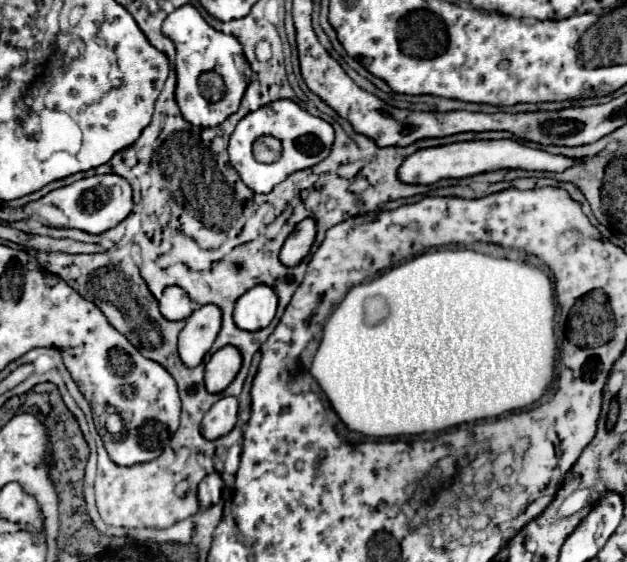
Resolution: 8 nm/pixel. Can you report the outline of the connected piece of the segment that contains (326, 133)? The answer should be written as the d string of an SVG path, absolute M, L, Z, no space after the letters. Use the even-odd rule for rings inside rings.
M276 100L276 102L270 102L268 106L258 108L256 112L250 112L238 122L234 134L230 136L228 152L230 152L232 166L236 168L236 172L240 174L246 186L250 186L254 192L270 192L272 186L282 182L292 172L306 170L322 162L330 154L332 144L334 144L334 128L328 122L308 114L292 100ZM264 134L278 138L284 146L282 158L274 164L260 164L252 156L252 144Z

